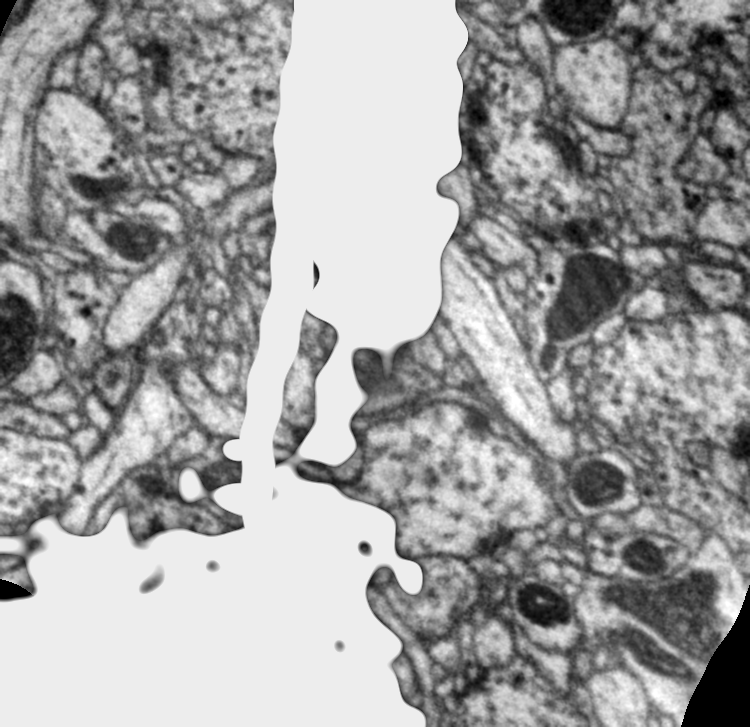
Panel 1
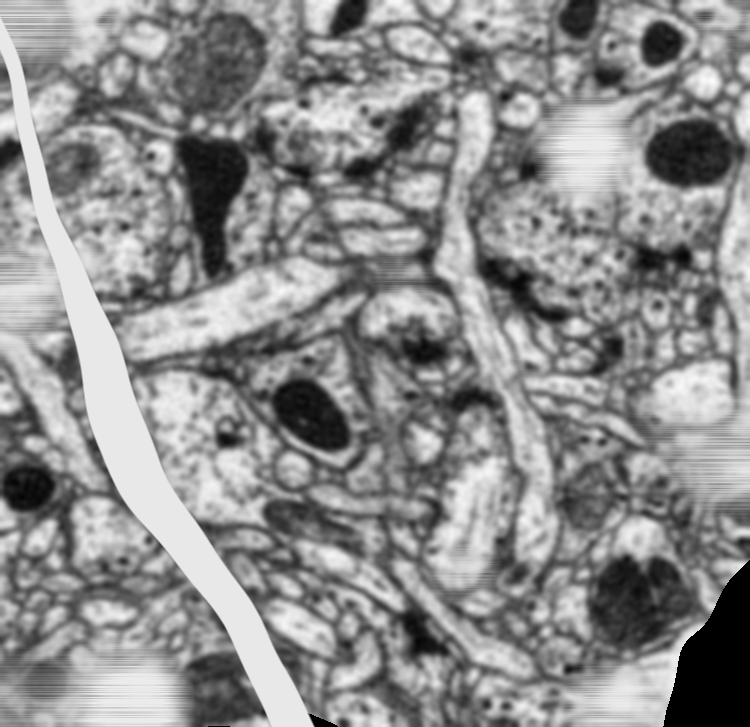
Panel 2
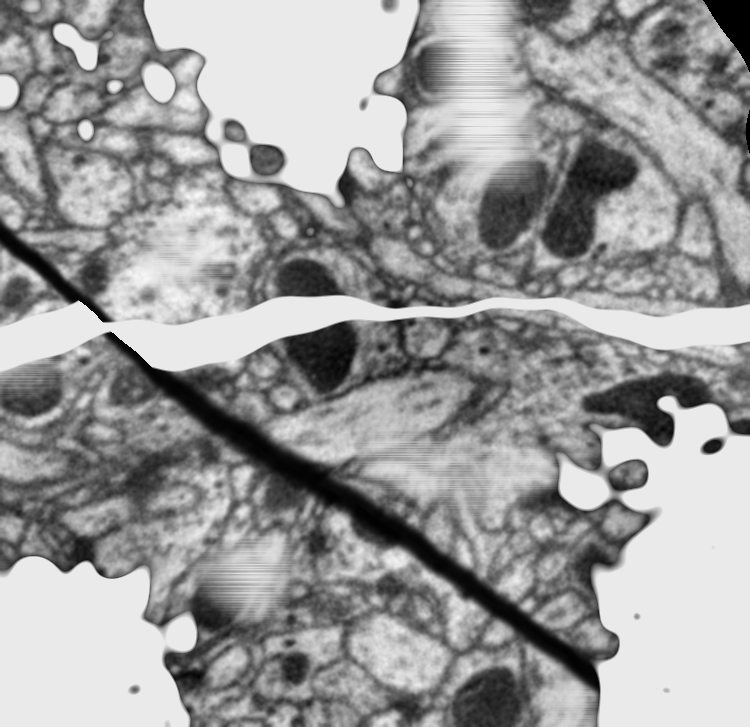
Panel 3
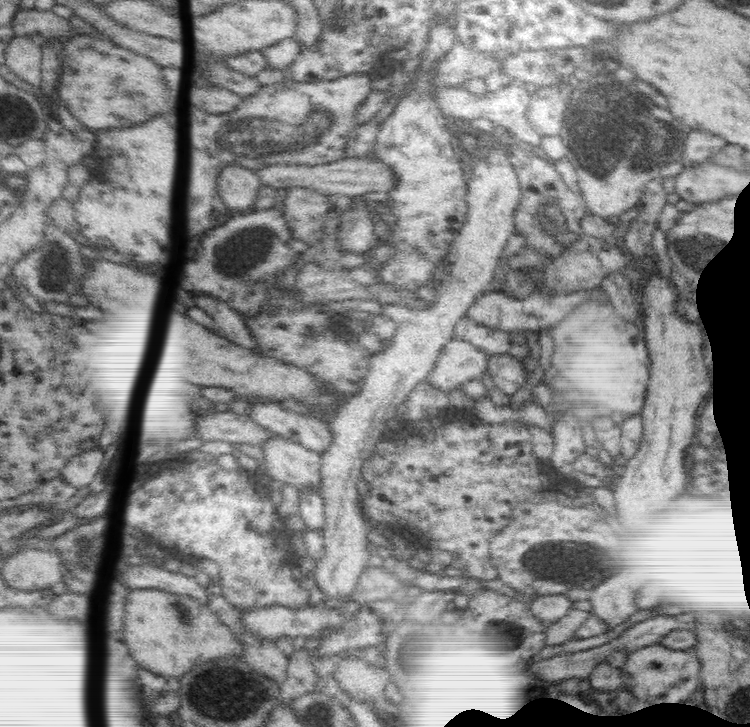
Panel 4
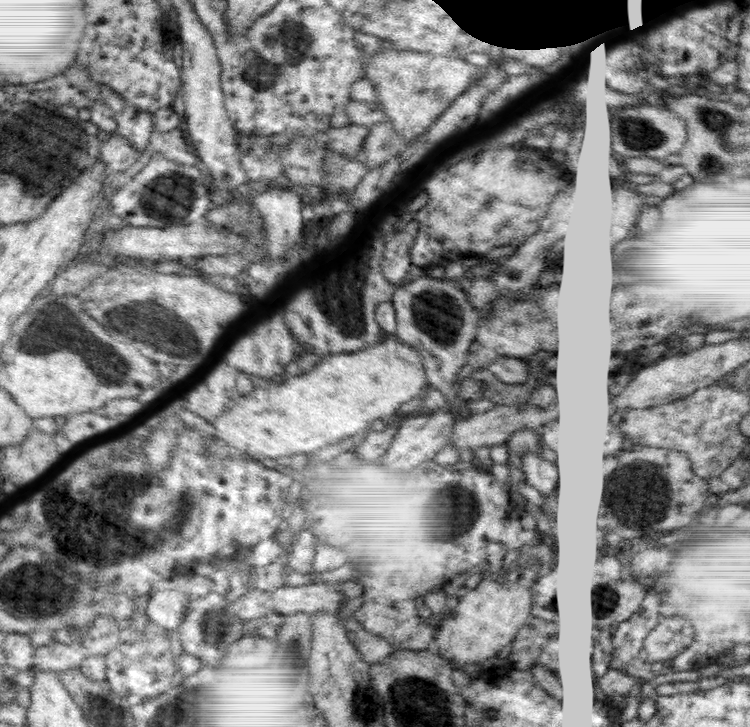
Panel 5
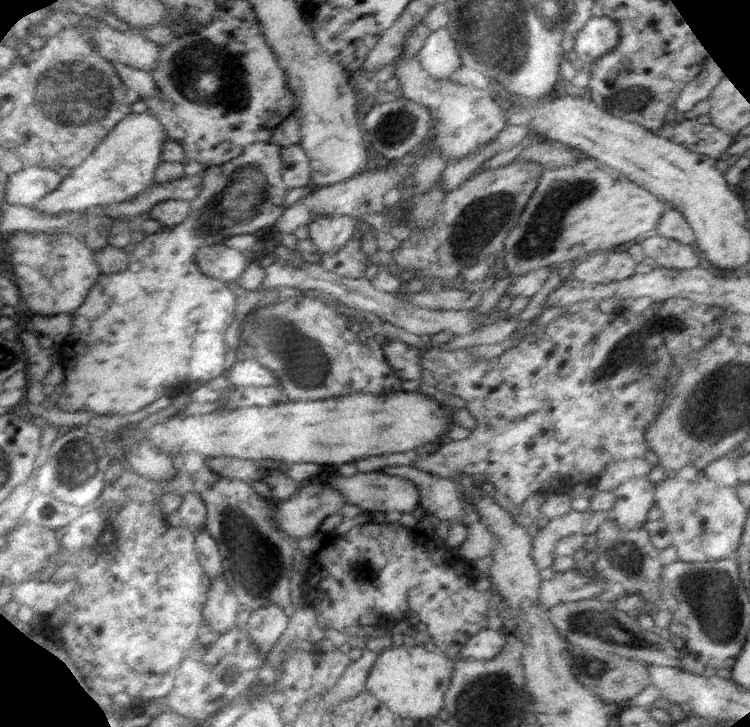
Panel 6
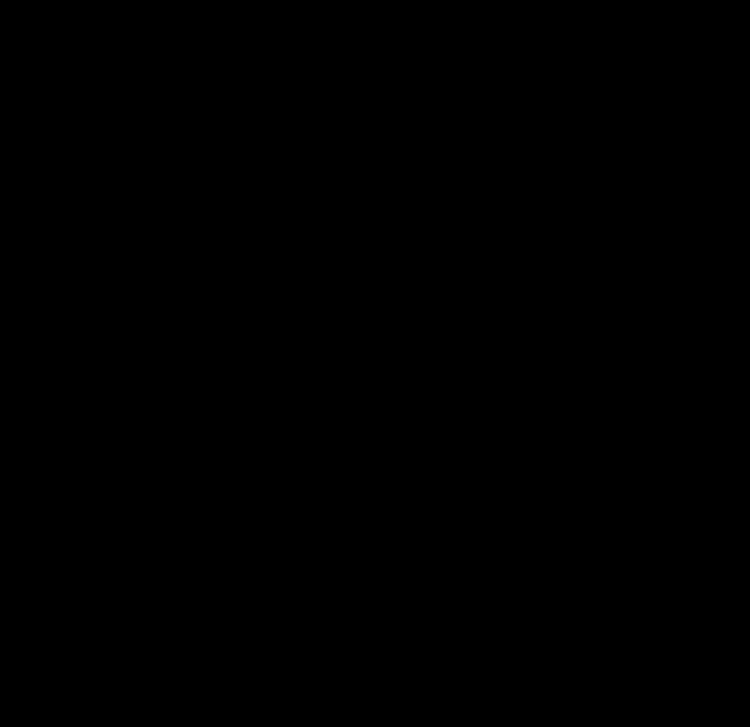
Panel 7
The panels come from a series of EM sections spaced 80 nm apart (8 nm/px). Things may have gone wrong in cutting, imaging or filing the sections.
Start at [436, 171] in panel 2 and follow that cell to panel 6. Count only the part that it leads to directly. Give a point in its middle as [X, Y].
[387, 493]

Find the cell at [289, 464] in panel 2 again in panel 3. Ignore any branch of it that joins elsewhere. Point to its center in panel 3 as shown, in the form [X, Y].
[260, 198]

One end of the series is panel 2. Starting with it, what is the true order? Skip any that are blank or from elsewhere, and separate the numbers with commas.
2, 4, 1, 6, 3, 5

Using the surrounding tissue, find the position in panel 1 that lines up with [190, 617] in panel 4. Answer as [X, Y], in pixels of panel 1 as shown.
[574, 82]

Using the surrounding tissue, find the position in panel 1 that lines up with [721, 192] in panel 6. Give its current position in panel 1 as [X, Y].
[0, 58]

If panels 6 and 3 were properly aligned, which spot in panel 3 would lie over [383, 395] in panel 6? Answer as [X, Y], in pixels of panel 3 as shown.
[397, 378]

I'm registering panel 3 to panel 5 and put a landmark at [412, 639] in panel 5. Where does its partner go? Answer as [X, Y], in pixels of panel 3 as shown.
[460, 639]

